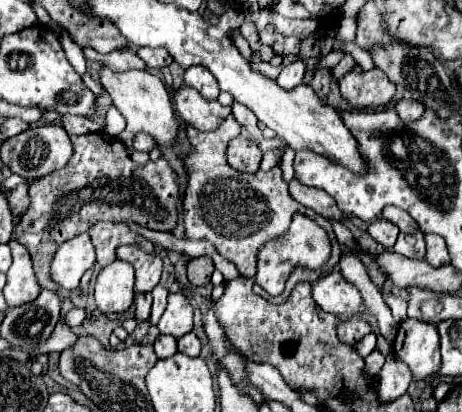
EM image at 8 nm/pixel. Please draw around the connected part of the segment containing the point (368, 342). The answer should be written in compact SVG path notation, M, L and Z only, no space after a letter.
M370 332L368 336L364 336L362 340L358 340L358 342L354 344L356 352L358 352L362 358L368 356L368 354L374 350L374 346L376 346L376 334L374 334L374 332Z

